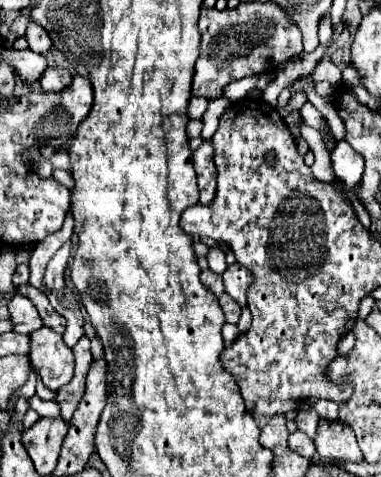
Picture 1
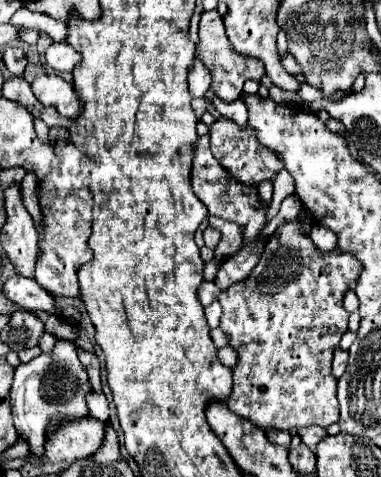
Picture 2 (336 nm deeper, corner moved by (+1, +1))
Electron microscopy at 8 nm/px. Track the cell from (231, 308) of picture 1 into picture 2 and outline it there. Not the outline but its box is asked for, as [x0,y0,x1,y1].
[198,282,220,306]

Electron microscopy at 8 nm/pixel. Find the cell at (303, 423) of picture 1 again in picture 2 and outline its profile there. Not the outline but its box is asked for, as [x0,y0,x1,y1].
[298,426,326,448]

